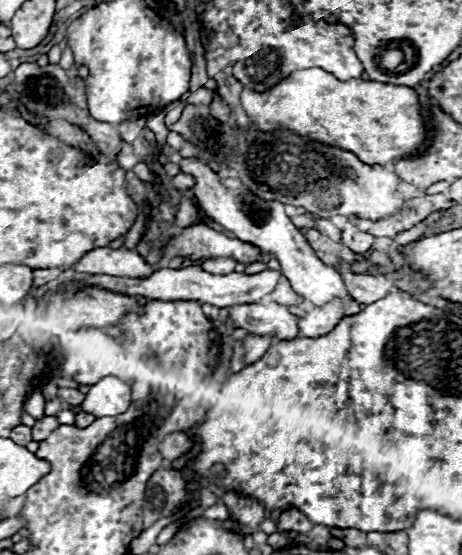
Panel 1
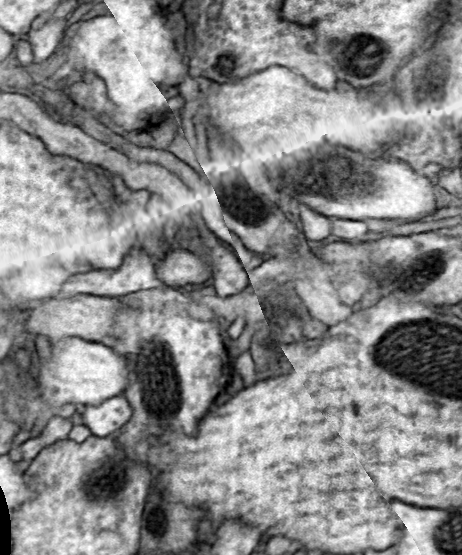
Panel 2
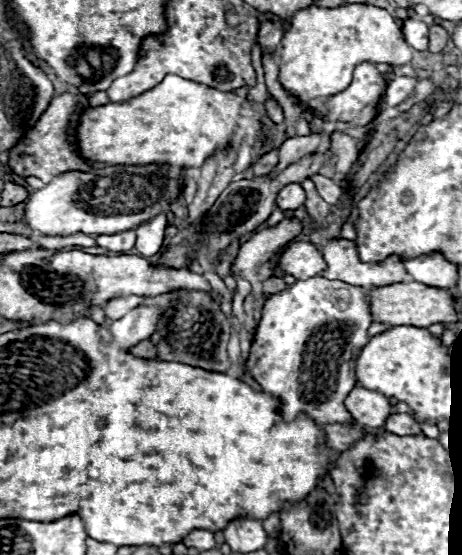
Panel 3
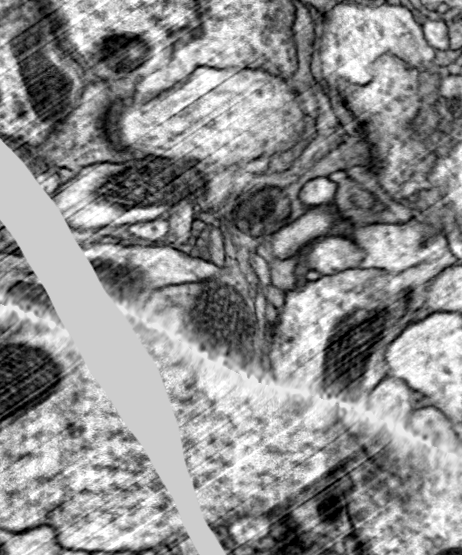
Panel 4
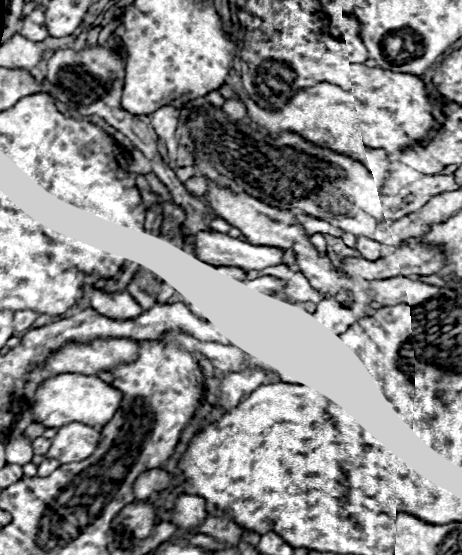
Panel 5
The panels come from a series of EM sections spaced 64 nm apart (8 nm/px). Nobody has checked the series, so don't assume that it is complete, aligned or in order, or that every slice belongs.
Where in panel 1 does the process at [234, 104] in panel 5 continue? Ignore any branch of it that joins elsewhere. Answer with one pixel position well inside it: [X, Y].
[220, 110]

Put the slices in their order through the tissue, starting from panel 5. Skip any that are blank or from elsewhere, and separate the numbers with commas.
5, 1, 2, 3, 4

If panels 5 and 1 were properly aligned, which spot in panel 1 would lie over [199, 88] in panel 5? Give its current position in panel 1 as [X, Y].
[166, 96]

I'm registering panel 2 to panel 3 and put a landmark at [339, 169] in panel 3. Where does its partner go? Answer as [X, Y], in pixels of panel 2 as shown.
[120, 183]

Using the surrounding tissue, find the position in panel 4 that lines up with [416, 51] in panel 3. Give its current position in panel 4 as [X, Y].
[436, 48]

